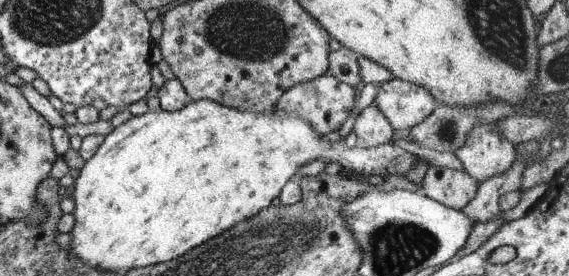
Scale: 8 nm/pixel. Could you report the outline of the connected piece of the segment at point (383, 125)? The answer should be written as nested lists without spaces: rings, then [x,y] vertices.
[[[375,104],[356,116],[353,130],[367,149],[395,142],[394,128]]]

